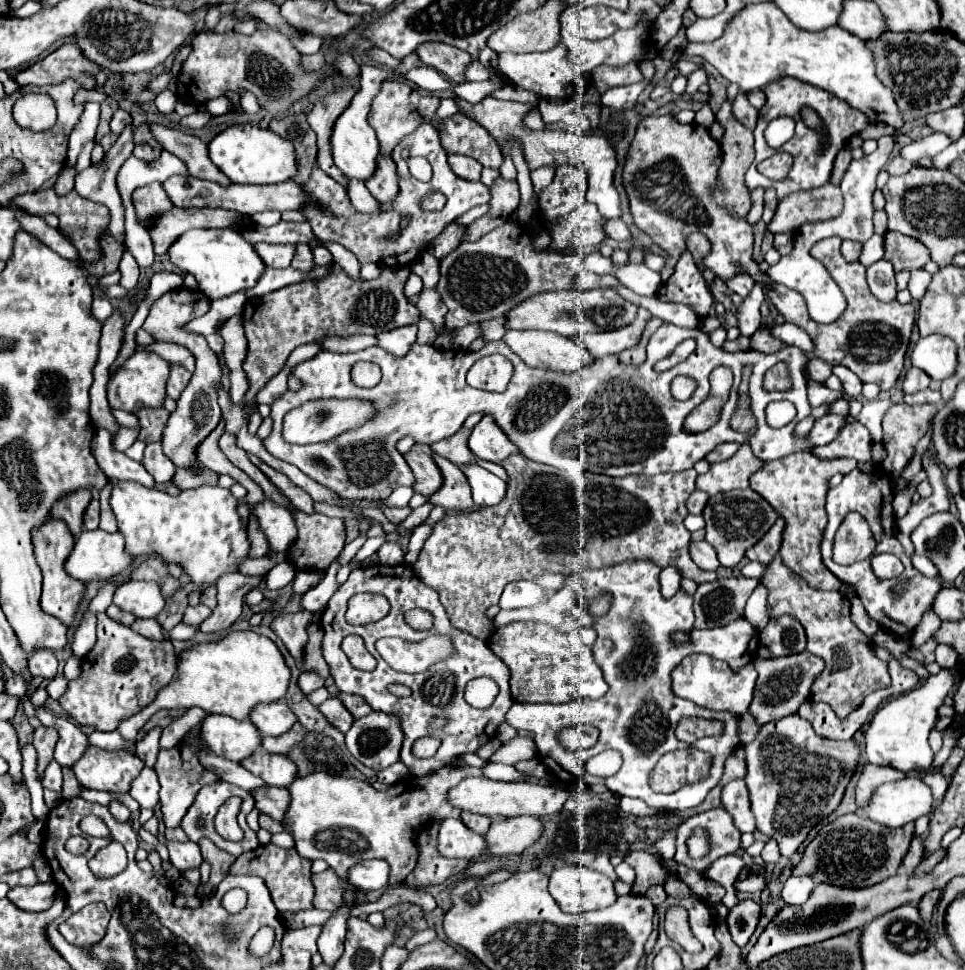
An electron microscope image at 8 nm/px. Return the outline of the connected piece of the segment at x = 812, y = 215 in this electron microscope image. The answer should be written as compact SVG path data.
M823 186L817 190L795 192L783 198L777 206L773 220L767 230L773 234L793 234L801 222L815 222L839 216L843 208L843 198L839 186Z

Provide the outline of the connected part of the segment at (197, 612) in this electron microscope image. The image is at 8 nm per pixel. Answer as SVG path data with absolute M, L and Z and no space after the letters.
M199 604L197 606L189 605L185 611L183 622L195 626L197 630L199 630L200 624L203 622L203 620L206 620L211 613L211 608L204 604Z

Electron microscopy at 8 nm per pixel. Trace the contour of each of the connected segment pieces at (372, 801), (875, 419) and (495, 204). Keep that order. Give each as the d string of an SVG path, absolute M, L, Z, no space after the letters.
M443 766L439 772L433 772L433 774L423 776L423 778L411 778L411 776L409 776L409 778L405 778L403 782L393 784L393 786L391 786L389 790L385 790L385 792L375 790L369 782L363 782L363 780L341 778L341 776L331 776L331 774L323 774L323 772L315 772L315 774L309 774L309 776L305 776L305 778L297 776L295 782L287 788L289 794L291 794L291 802L289 802L287 814L285 814L285 818L281 820L281 824L283 824L283 828L293 836L295 848L297 848L297 852L299 852L303 858L309 858L309 860L321 858L321 860L325 860L325 862L341 876L341 880L345 880L345 870L347 870L349 866L353 866L353 864L357 864L357 862L361 862L361 860L365 860L365 858L381 858L381 860L385 860L385 862L391 866L391 882L389 882L389 886L401 884L401 882L413 872L415 862L417 862L417 846L415 846L415 838L417 838L419 826L423 826L423 822L429 822L429 820L433 820L433 818L459 818L461 810L459 810L459 808L453 808L453 806L445 800L445 794L447 794L449 788L453 788L455 784L459 784L465 776L481 776L481 768L469 768L469 766L467 766L467 768L459 768L459 766Z
M876 400L872 403L863 404L862 410L857 418L850 414L847 416L848 422L858 421L867 427L874 443L881 443L883 438L882 419L885 412L894 403L892 400Z
M495 180L491 186L489 212L467 226L465 240L475 242L477 238L501 226L505 218L519 206L519 202L521 202L521 194L519 194L517 180Z

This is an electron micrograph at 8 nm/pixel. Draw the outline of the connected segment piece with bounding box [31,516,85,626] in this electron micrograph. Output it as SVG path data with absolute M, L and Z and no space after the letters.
M47 516L45 522L41 526L37 526L33 532L33 546L35 546L35 558L39 562L39 568L43 570L43 594L41 594L41 608L59 618L65 626L73 624L73 616L77 610L77 604L83 596L83 588L85 584L71 578L65 570L63 570L63 560L69 556L75 538L73 534L67 530L67 526L63 526L63 522L55 522L55 518Z

